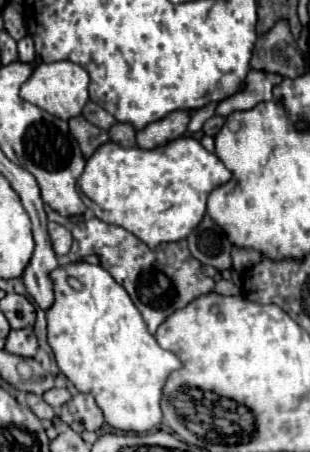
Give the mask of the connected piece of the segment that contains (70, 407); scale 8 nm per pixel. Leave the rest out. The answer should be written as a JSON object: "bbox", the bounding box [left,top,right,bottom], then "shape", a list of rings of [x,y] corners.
{"bbox":[59,394,103,434],"shape":[[[77,394],[71,402],[67,402],[59,410],[59,418],[63,418],[79,434],[85,430],[99,430],[103,424],[103,414],[89,394]]]}

